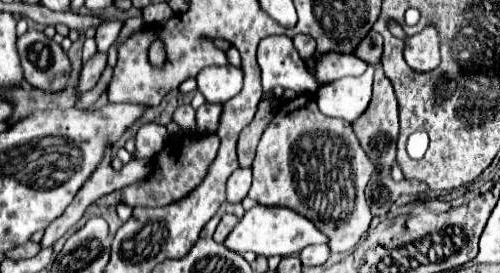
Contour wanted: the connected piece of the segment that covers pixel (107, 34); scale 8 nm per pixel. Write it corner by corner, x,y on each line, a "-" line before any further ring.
120,20
107,21
96,30
95,40
98,43
98,51
108,51
110,49
110,45
116,41
123,23

